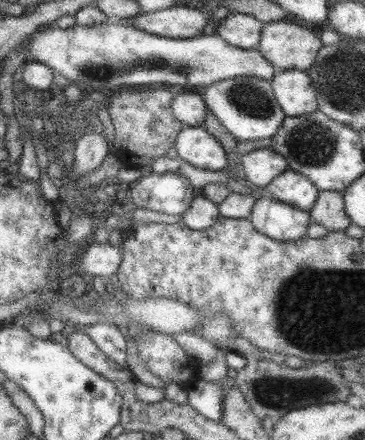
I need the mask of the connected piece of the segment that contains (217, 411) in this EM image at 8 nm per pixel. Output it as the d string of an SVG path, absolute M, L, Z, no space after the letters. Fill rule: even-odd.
M227 375L223 379L212 382L198 379L186 391L187 405L206 419L210 419L214 423L221 422L222 397L224 397L224 393L228 393L227 387L232 384L234 384L233 378Z

